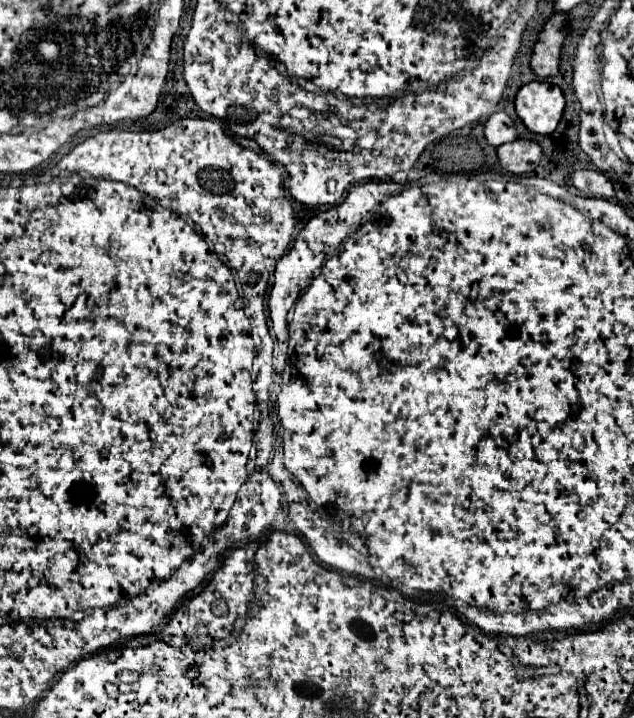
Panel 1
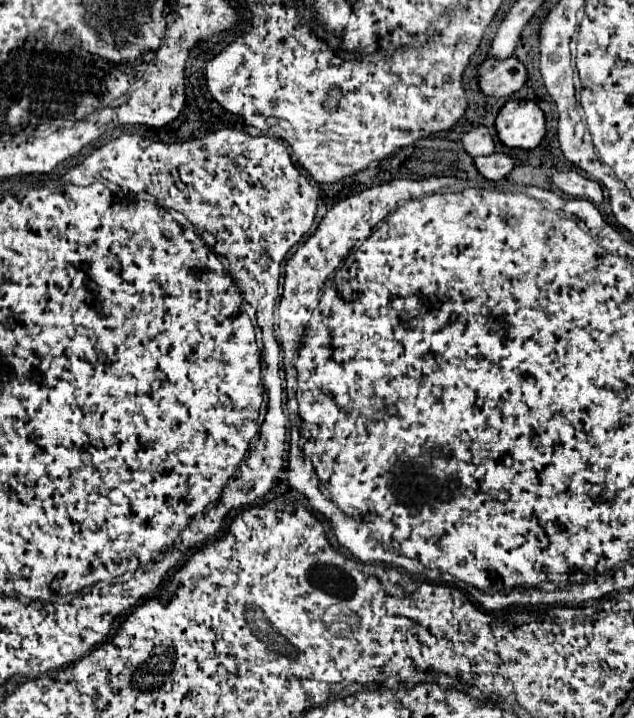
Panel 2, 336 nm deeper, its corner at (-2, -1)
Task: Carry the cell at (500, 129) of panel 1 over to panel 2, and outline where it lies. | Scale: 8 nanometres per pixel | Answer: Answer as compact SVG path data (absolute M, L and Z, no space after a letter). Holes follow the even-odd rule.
M478 126L470 132L466 132L462 136L462 142L464 142L464 150L470 156L490 156L490 154L494 154L494 140L492 140L486 126Z

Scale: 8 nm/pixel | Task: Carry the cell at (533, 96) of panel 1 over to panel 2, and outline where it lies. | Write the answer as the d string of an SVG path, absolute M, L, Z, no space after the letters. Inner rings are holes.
M508 100L496 118L498 138L510 148L536 148L546 134L546 116L534 100Z

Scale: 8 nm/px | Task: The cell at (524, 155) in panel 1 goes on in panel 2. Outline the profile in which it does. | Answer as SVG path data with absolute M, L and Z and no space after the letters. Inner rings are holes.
M496 152L492 156L478 156L478 158L474 158L474 164L476 164L478 172L484 178L488 178L488 180L502 180L504 176L508 176L512 172L512 168L516 166L516 160L510 154Z

